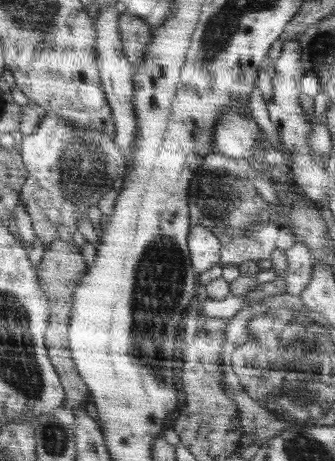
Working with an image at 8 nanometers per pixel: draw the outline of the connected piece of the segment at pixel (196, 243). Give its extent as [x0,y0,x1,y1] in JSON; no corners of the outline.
[190,225,224,274]

